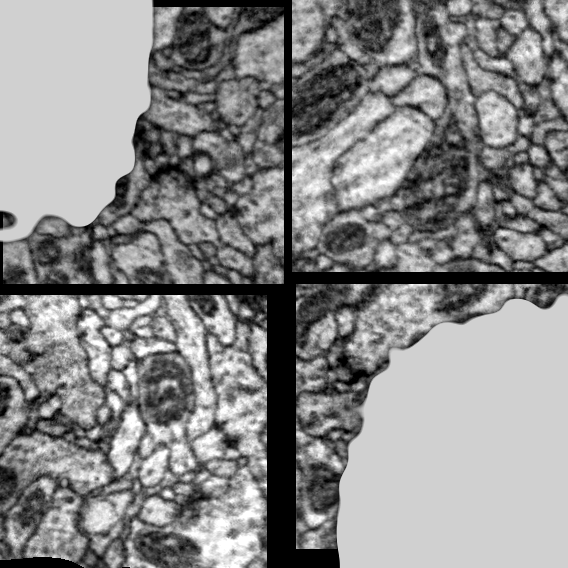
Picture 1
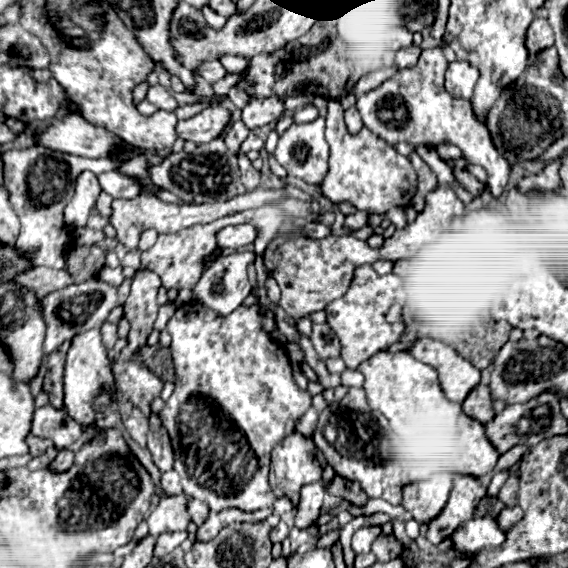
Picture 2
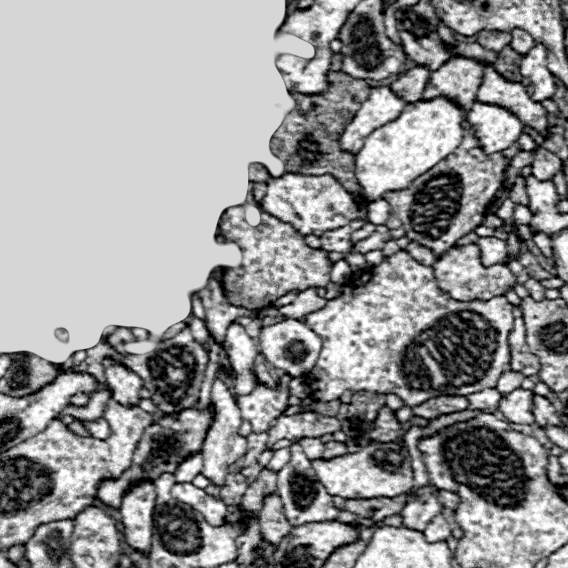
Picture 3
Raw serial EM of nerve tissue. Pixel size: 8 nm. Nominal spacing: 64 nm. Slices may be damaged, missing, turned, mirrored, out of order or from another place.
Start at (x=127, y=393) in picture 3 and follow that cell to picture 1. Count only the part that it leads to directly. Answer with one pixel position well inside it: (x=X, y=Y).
(x=89, y=328)

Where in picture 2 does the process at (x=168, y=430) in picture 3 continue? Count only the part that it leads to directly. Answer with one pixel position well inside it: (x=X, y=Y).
(x=136, y=169)

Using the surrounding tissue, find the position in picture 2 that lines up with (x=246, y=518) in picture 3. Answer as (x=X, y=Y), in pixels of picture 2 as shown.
(x=62, y=249)

